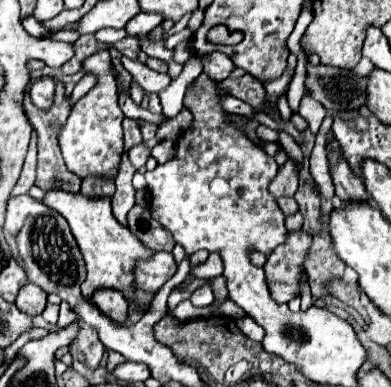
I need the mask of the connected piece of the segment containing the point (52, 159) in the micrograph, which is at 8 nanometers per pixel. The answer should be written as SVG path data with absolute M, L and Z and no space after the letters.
M24 100L26 116L30 116L32 128L38 132L38 178L36 184L42 190L50 188L66 188L70 192L80 190L82 178L78 178L74 172L70 172L62 160L60 144L58 144L58 132L66 124L66 118L58 118L58 124L54 120L54 114L50 110L42 110L34 106L32 100Z

